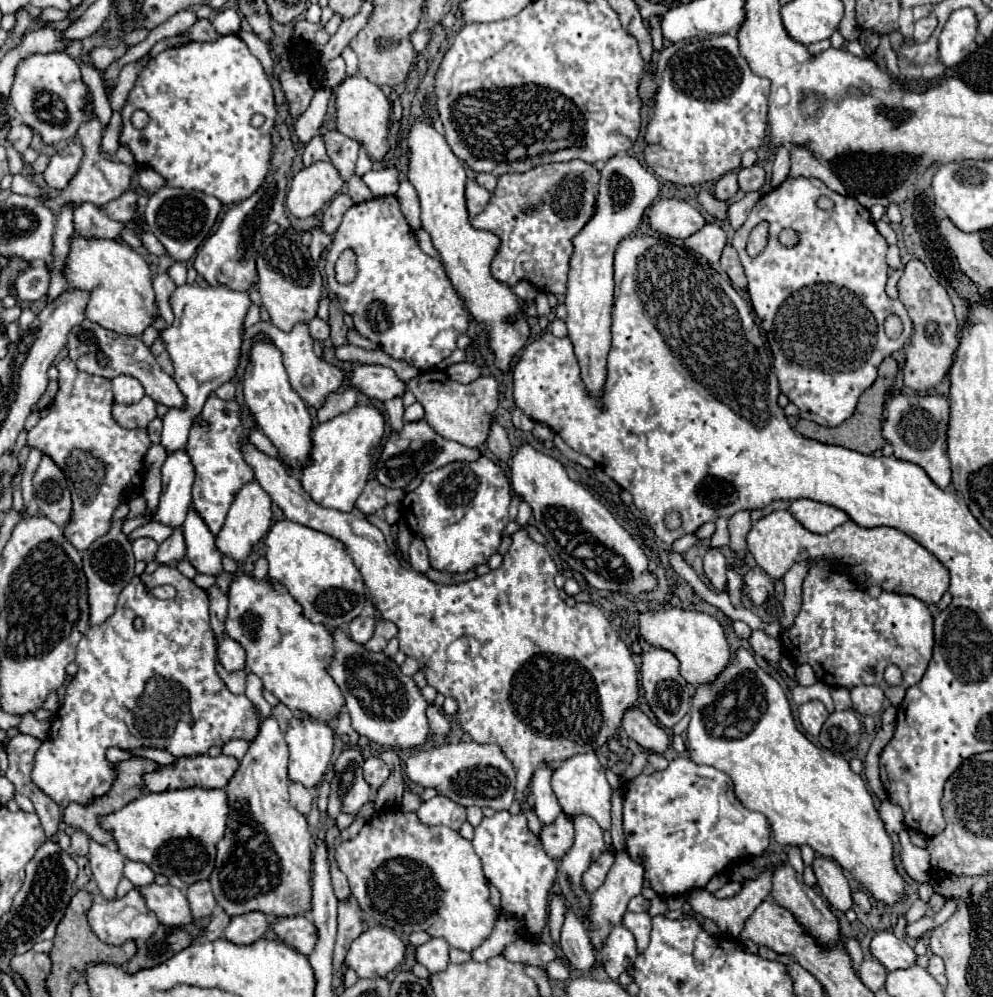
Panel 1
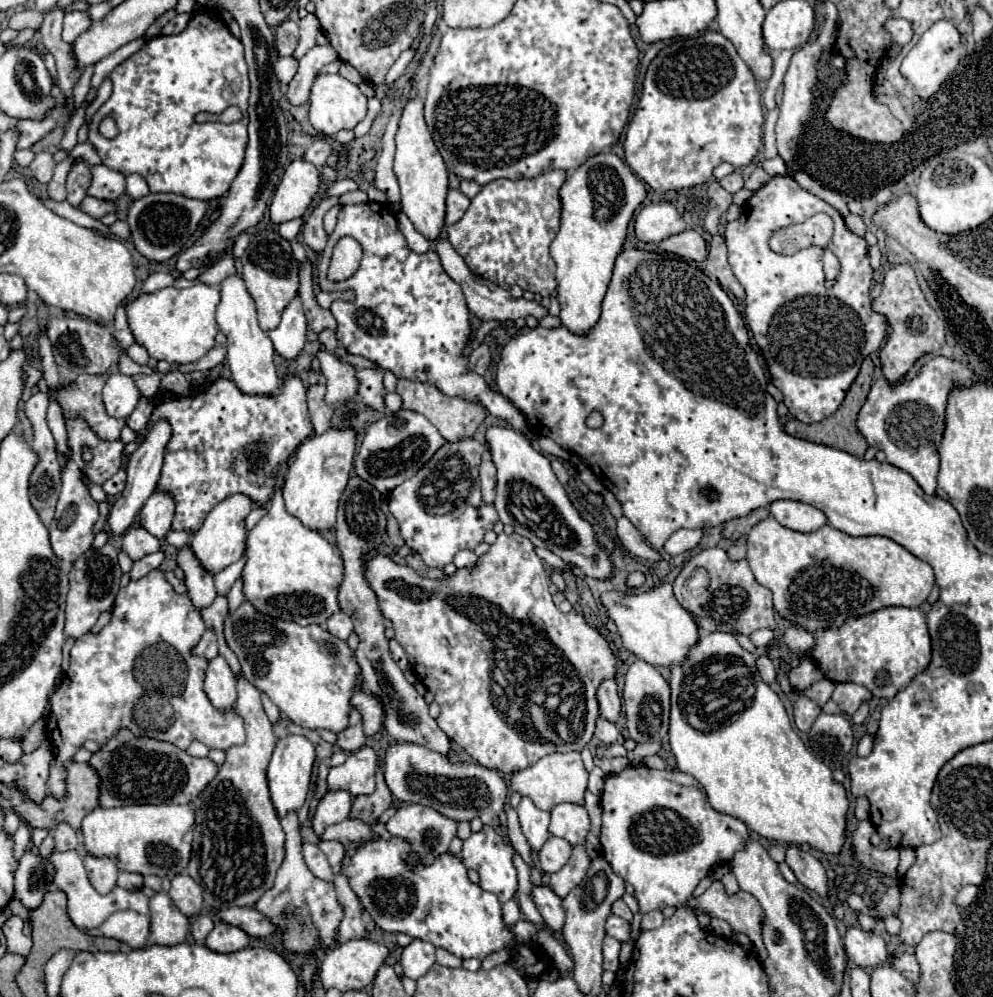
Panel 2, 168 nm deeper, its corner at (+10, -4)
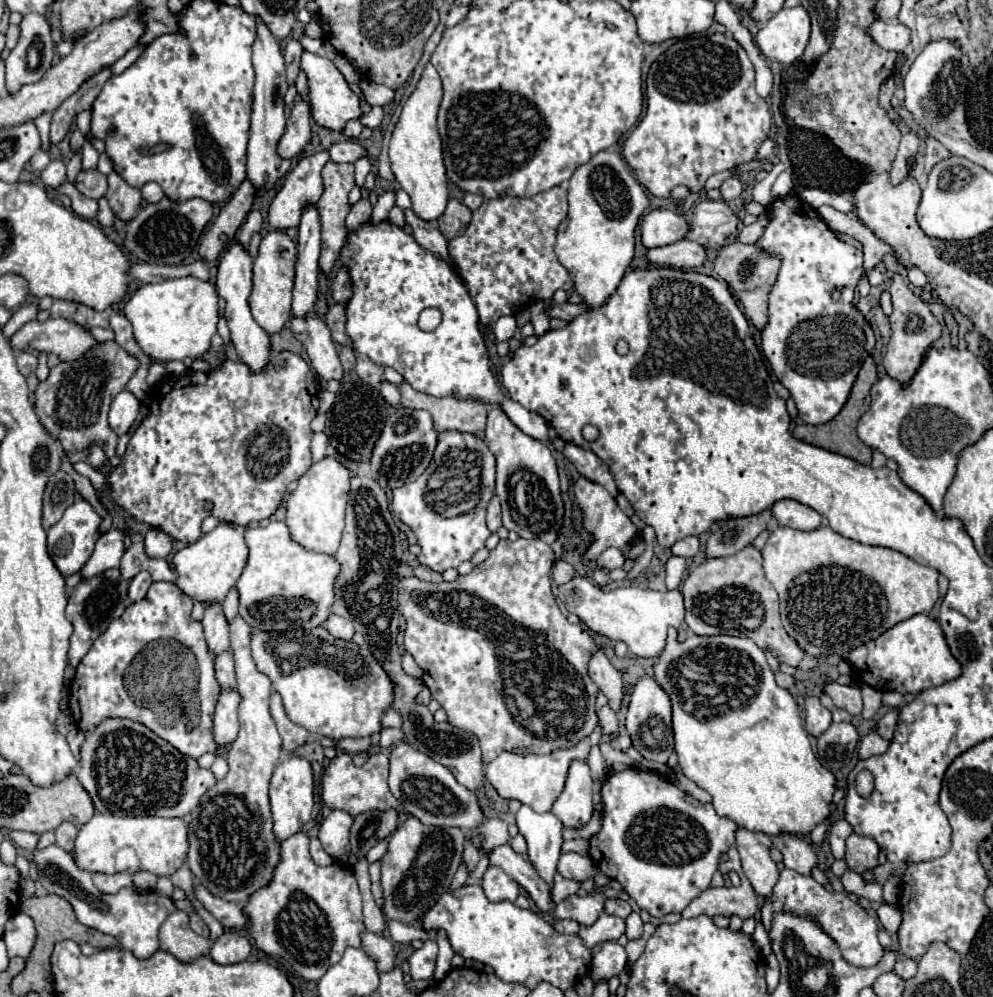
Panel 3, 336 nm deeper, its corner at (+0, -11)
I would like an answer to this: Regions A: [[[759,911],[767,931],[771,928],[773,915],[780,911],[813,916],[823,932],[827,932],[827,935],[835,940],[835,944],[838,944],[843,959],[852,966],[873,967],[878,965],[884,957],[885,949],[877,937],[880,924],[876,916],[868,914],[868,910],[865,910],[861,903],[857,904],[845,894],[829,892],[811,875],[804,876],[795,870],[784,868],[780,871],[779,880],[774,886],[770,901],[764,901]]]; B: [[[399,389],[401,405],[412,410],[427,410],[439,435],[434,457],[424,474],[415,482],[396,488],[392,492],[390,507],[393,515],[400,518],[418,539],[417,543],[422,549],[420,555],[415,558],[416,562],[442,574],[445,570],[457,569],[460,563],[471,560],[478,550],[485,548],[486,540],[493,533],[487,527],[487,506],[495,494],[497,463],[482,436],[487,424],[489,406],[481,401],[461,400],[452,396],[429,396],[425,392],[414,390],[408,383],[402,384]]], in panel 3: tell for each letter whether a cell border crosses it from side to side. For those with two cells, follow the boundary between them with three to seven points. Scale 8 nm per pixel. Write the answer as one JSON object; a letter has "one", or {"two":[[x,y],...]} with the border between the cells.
{"A":"one","B":{"two":[[439,433],[454,430],[481,435]]}}

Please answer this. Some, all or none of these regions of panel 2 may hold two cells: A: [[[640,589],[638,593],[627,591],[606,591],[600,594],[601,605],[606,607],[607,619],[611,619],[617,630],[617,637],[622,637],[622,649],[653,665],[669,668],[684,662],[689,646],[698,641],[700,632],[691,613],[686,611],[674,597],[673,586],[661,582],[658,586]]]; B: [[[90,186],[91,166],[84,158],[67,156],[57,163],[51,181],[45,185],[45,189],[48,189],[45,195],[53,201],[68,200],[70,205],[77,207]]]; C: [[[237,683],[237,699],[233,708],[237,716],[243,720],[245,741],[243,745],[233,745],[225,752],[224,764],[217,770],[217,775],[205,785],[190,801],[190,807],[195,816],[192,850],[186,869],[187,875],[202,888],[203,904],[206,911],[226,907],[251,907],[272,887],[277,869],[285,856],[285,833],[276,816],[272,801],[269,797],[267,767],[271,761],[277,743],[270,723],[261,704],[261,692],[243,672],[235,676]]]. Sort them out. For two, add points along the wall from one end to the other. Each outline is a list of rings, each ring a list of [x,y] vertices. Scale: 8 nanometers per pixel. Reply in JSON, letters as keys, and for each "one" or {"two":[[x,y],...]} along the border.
{"A":"one","B":{"two":[[73,157],[64,178],[67,199]]},"C":"one"}

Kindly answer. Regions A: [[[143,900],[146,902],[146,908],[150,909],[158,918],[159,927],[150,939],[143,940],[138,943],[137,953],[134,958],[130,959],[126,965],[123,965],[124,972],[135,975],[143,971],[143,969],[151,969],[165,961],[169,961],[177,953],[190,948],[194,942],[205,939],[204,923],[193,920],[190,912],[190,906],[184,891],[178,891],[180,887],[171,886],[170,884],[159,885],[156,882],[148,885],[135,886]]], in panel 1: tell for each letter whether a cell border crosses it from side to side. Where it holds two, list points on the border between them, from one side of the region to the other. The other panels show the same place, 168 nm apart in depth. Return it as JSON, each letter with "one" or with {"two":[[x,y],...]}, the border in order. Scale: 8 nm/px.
{"A":{"two":[[193,921],[179,926],[159,924]]}}

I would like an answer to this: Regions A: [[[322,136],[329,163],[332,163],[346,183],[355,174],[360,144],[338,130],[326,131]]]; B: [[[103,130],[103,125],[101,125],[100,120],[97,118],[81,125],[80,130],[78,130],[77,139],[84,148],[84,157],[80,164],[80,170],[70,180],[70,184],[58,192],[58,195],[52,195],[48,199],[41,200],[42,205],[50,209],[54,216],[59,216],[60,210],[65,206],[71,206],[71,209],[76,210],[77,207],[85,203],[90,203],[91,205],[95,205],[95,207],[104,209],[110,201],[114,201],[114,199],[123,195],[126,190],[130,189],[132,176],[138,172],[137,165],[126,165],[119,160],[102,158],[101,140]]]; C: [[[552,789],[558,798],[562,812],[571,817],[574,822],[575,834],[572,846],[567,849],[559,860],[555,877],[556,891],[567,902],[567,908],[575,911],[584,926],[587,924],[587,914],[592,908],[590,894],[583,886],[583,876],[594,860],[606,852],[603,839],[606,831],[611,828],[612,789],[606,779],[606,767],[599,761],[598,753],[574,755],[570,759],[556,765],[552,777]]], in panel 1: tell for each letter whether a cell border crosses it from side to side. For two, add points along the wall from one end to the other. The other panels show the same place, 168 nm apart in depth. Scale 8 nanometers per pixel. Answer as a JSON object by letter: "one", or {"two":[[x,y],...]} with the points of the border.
{"A":"one","B":"one","C":{"two":[[571,817],[586,814],[604,832]]}}

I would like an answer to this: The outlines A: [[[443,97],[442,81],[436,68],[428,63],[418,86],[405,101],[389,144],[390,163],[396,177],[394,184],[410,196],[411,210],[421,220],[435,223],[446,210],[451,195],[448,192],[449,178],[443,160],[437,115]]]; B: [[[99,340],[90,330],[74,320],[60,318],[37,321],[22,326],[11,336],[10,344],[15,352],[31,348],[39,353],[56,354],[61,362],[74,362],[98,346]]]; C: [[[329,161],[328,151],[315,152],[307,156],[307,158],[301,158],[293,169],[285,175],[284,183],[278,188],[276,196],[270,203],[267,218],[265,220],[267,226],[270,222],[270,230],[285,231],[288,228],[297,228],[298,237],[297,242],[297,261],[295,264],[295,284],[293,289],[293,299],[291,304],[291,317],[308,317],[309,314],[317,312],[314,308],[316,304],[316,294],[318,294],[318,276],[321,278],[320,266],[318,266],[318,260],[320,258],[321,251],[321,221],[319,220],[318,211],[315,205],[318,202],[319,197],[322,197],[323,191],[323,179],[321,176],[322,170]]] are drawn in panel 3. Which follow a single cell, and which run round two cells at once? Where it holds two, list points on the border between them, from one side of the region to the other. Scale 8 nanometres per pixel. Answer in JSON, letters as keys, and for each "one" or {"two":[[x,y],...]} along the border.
{"A":"one","B":"one","C":{"two":[[314,205],[309,204],[302,211],[297,227]]}}

